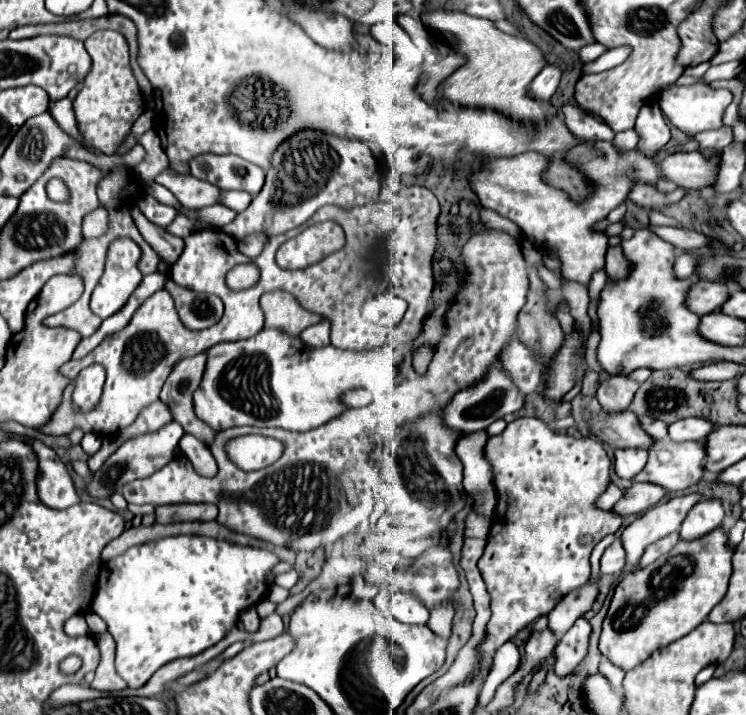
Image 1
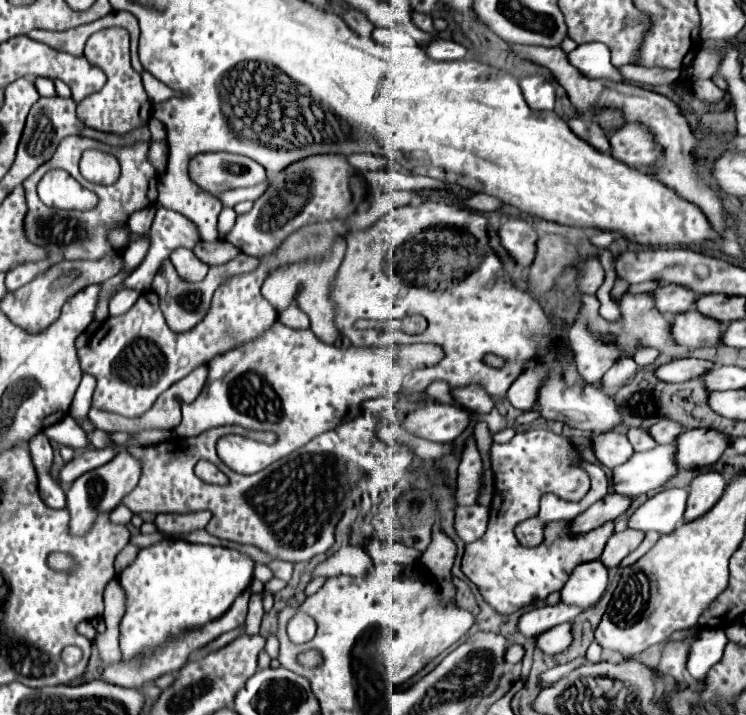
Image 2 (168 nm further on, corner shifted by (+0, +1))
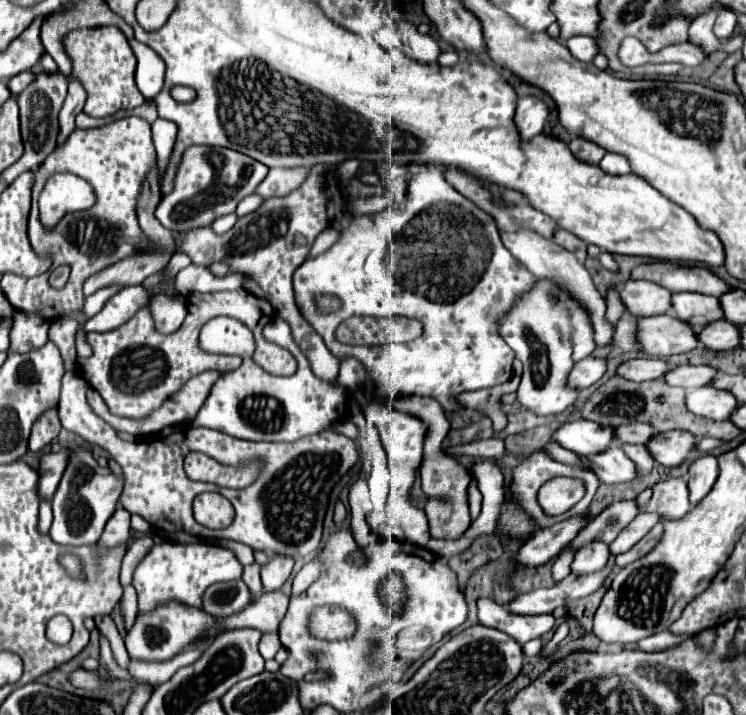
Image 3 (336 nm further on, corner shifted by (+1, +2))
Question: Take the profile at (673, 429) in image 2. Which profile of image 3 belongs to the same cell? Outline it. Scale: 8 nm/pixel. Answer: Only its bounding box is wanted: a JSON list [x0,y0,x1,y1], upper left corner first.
[615,423,655,443]

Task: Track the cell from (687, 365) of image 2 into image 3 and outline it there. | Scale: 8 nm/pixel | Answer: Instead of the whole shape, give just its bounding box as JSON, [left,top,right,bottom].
[617,359,669,381]

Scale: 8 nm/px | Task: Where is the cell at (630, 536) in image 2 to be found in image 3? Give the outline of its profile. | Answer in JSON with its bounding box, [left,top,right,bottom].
[609,513,659,555]

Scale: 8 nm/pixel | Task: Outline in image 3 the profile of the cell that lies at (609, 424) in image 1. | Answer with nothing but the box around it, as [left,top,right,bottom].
[499,281,593,415]

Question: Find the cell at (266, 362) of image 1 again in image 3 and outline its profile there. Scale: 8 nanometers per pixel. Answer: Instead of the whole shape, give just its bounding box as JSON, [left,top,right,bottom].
[191,317,347,443]

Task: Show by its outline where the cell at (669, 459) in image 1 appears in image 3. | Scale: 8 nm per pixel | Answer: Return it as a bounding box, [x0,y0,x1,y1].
[589,447,639,485]

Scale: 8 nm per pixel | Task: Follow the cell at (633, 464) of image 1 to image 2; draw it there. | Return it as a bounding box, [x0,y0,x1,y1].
[590,430,634,468]

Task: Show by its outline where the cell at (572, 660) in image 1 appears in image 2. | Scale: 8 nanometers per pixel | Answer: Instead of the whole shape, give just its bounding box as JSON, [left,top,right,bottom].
[534,624,572,654]

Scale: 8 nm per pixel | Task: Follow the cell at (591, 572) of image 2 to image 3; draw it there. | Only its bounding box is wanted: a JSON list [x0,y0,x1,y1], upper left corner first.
[571,543,611,575]

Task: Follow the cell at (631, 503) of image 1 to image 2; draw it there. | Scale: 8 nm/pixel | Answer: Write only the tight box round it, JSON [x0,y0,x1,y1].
[568,492,632,536]

